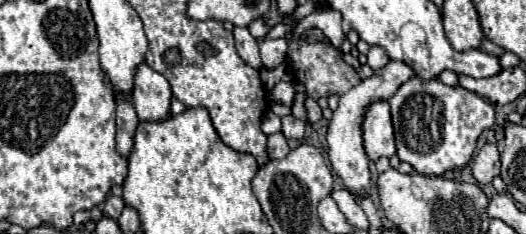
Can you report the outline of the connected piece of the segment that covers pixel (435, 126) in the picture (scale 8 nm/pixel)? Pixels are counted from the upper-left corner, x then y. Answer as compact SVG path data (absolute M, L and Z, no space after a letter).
M413 76L389 98L389 106L391 106L395 136L397 136L397 156L403 162L409 162L417 172L429 174L429 176L441 176L447 170L455 170L455 168L461 170L471 160L479 134L485 128L491 128L495 124L495 112L487 100L483 100L475 92L469 92L461 86L457 86L457 88L445 86L437 78L425 82L417 76Z

